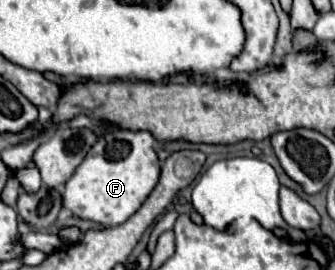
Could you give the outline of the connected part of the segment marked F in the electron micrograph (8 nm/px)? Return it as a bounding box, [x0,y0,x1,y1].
[63,115,161,227]

